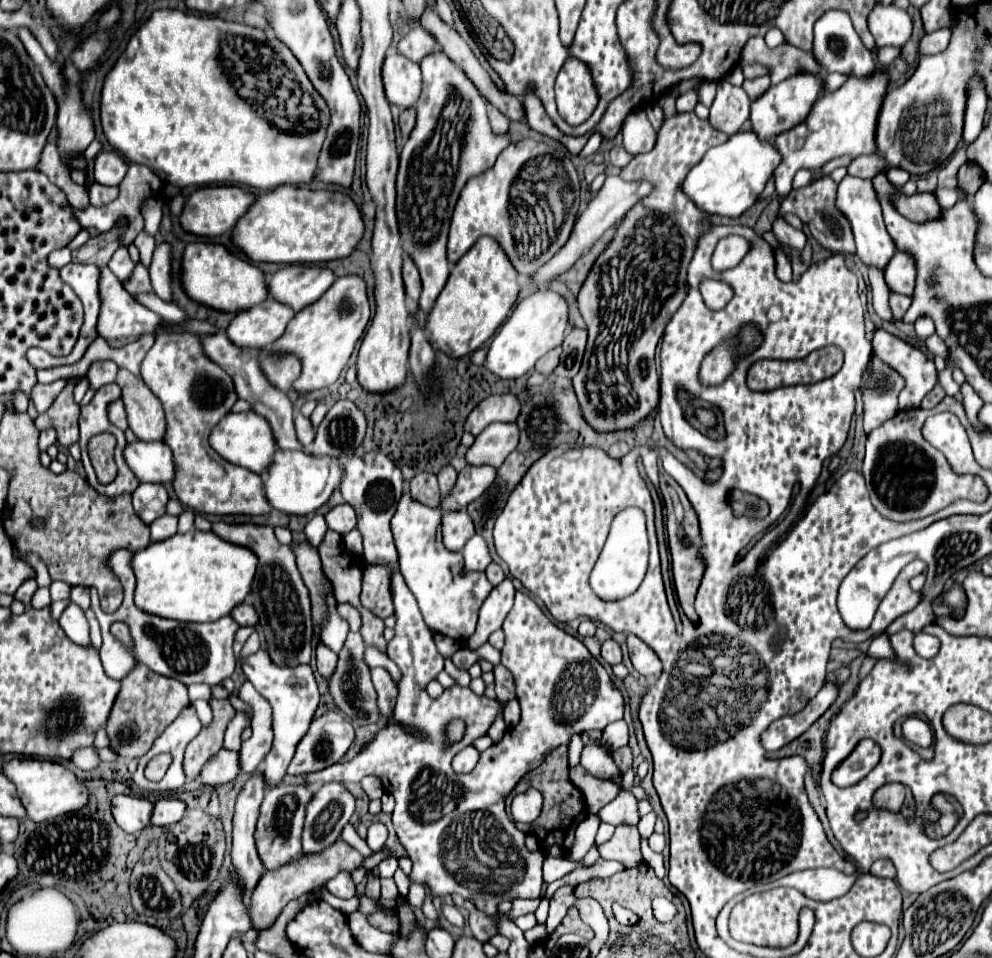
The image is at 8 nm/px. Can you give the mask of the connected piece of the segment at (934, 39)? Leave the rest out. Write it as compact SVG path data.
M951 29L933 31L933 33L925 35L925 37L921 37L921 41L919 41L919 53L923 53L923 55L941 53L943 49L947 49L949 39L951 39Z

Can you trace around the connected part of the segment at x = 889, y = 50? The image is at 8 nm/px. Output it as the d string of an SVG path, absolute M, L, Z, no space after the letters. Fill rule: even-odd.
M883 47L883 49L879 49L879 53L877 53L877 57L879 57L879 61L881 63L885 63L885 65L889 65L893 59L897 59L901 55L901 47Z

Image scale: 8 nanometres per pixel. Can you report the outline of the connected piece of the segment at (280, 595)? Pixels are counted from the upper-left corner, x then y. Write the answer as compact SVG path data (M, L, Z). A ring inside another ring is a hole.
M215 523L213 533L221 539L231 541L235 545L251 549L257 559L257 573L251 585L249 599L259 615L259 623L265 633L267 653L275 665L297 667L309 665L311 661L311 639L313 639L313 621L311 621L311 603L307 587L301 579L301 573L295 563L295 555L287 545L281 545L273 533L273 527L267 525L229 525L229 523Z

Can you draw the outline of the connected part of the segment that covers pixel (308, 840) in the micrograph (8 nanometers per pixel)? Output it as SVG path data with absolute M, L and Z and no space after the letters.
M327 783L323 785L311 805L307 805L307 817L303 827L303 853L315 853L315 849L325 849L331 845L331 841L339 839L339 833L345 823L349 823L351 815L355 811L355 797L345 789L343 783Z

